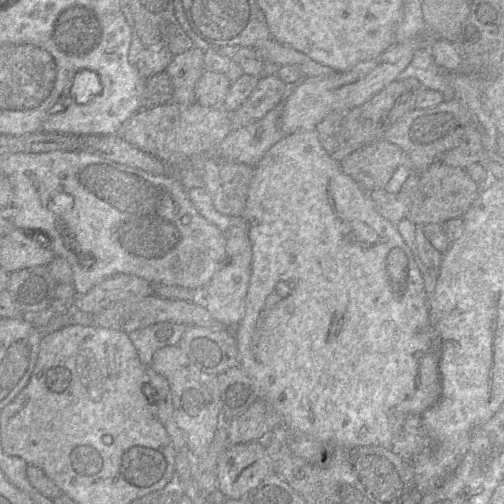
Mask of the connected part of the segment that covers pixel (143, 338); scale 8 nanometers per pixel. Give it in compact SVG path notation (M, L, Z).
M159 322L128 333L139 359L146 367L150 366L154 353L164 347L177 345L188 326Z

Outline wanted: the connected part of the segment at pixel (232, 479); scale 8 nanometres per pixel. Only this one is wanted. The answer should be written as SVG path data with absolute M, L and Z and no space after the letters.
M256 440L227 446L218 456L214 471L217 489L227 499L243 499L263 478L272 473L272 466L263 445Z

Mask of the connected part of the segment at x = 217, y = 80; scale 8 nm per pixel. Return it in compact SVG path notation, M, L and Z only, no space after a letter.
M204 70L195 86L196 103L204 106L221 106L230 84L230 80L224 74Z

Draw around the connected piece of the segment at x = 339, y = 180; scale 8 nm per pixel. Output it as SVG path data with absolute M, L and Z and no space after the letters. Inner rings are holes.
M296 131L292 134L285 135L276 142L263 156L263 158L254 166L254 174L249 186L246 204L241 215L248 222L248 234L252 246L251 276L245 297L245 309L242 319L234 329L234 336L238 349L238 365L251 379L255 393L258 398L269 402L274 410L281 416L283 426L290 433L290 448L292 452L306 459L311 463L322 463L332 448L338 446L357 447L357 446L381 446L388 450L392 449L395 438L399 435L404 421L410 414L417 414L421 417L422 413L433 407L441 397L441 376L439 371L440 363L440 340L436 335L436 331L432 328L431 318L429 314L429 301L426 299L424 288L424 278L419 269L411 249L405 243L395 224L382 217L376 210L371 198L366 192L348 175L342 172L340 163L331 158L321 145L317 131Z

